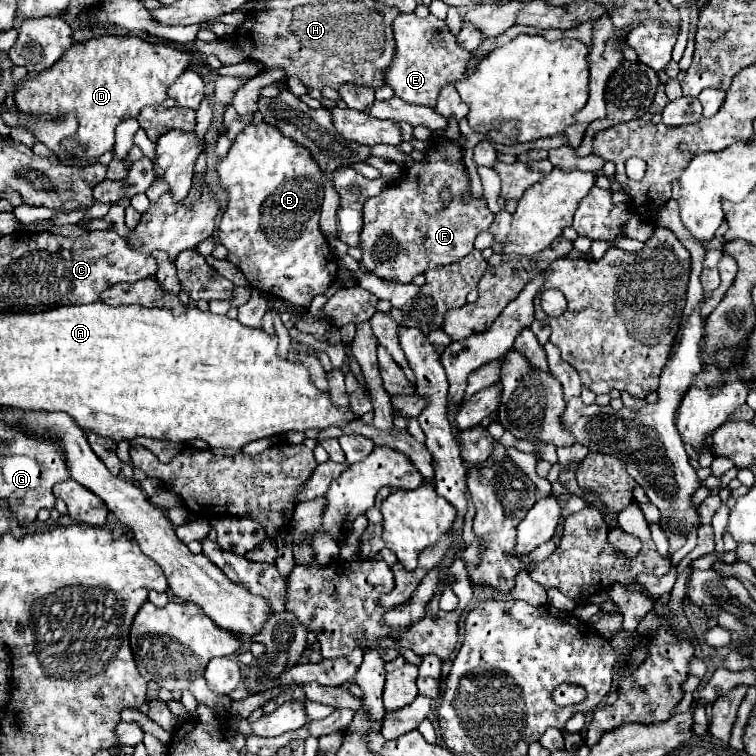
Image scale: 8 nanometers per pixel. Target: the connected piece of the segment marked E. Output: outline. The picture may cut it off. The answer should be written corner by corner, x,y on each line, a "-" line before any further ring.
399,13
393,21
393,37
395,55
391,65
385,69
385,83
407,103
435,107
441,89
463,77
471,53
457,45
447,23
435,15
421,19
415,13

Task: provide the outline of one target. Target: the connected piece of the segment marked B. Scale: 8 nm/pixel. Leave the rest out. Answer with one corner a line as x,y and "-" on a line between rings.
265,121
259,125
251,123
237,135
229,153
219,161
217,175
219,187
229,195
229,203
217,231
219,241
227,247
227,261
243,271
251,287
307,309
311,299
319,293
325,293
337,277
337,261
319,229
323,185
319,165
311,157
309,149
283,137
273,125

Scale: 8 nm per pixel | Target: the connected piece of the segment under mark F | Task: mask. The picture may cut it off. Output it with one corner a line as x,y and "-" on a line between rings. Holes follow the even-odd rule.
435,137
423,155
421,161
415,161
409,167
403,167
399,179
387,185
377,197
369,197
363,205
363,231
359,235
359,249
363,253
361,263
373,275
383,281
397,281
397,283
411,283
415,275
425,273
427,269
439,265
451,265
461,261
467,253
473,251
475,237
489,229
495,215
489,211
485,197
473,197
469,179
463,165
463,151
461,147
445,137
-
441,193
451,193
451,203
441,199

